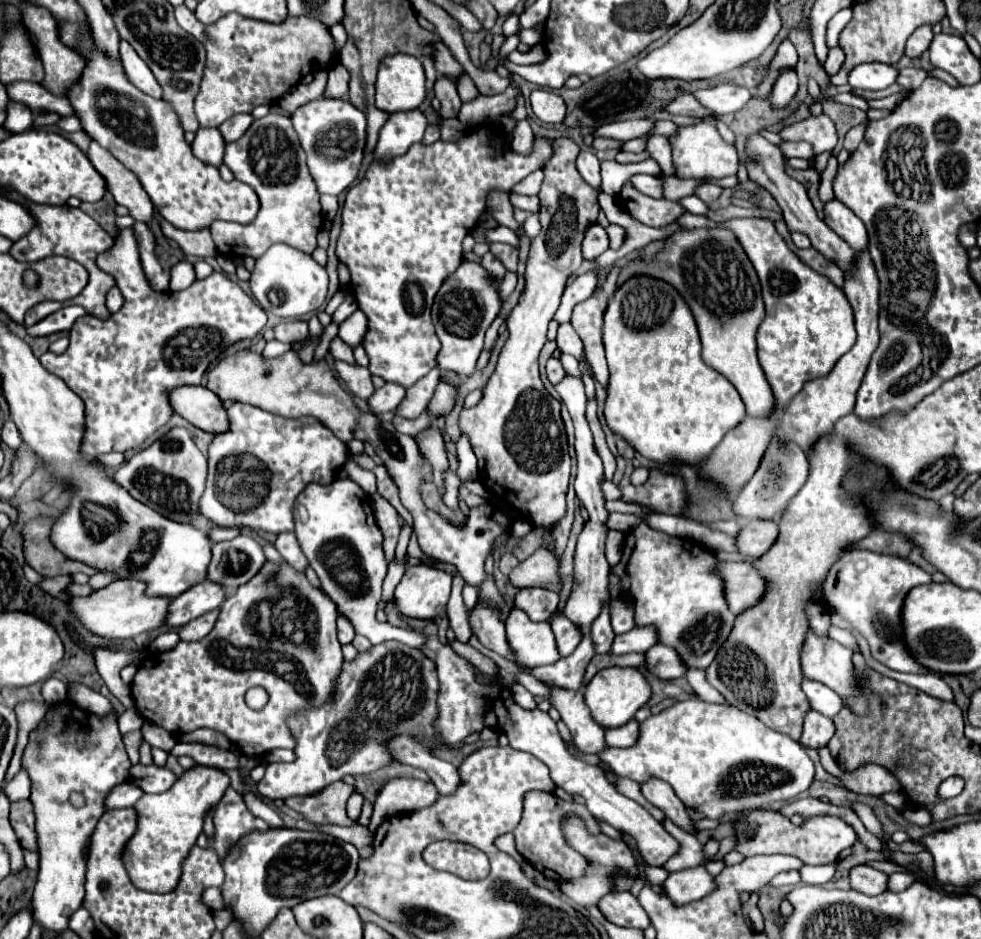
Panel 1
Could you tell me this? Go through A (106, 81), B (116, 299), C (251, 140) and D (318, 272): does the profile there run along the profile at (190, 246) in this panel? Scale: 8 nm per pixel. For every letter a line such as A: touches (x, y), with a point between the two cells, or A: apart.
A: touches (182, 228)
B: apart
C: touches (213, 240)
D: apart

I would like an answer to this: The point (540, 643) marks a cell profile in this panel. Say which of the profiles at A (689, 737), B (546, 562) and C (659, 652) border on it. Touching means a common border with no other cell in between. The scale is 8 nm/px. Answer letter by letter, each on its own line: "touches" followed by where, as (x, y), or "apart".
A: apart
B: apart
C: apart

